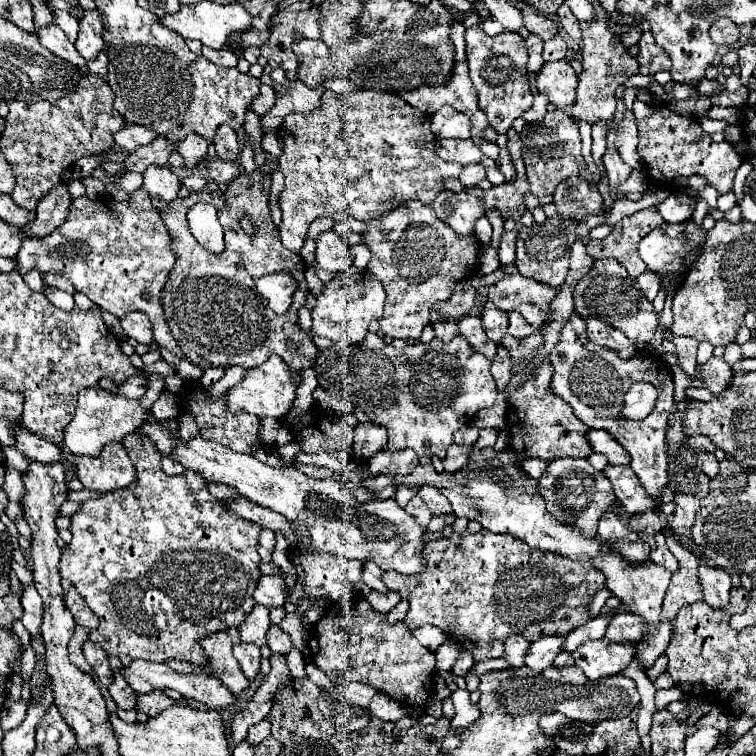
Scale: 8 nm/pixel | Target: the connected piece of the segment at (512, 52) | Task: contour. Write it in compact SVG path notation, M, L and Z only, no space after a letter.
M473 24L465 32L467 42L467 62L469 76L477 88L479 108L487 114L489 124L497 130L497 134L505 134L513 120L519 118L525 110L533 106L533 94L527 82L527 48L525 40L517 32L501 32L495 38L487 36L483 28Z

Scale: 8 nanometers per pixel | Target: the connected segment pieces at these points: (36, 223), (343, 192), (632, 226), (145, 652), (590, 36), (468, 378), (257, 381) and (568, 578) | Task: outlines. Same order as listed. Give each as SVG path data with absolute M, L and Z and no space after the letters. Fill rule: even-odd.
M59 184L57 188L53 188L53 192L49 192L49 196L41 200L41 204L37 204L37 218L25 228L21 228L23 238L49 236L61 224L61 220L65 220L69 212L69 204L71 204L71 196L67 192L67 186Z
M325 90L321 96L321 108L309 114L295 112L285 116L283 128L285 136L283 154L279 156L279 168L285 176L285 188L279 202L279 208L283 212L279 234L281 244L295 254L301 252L309 224L315 218L333 218L334 222L337 222L353 216L361 222L371 222L377 216L383 216L399 204L407 204L411 200L431 204L435 196L445 190L443 184L447 180L457 180L463 170L459 164L445 162L435 154L437 136L431 130L431 116L413 110L397 94L361 90L347 96L337 96L335 92Z
M635 214L633 218L623 218L619 224L613 226L611 234L603 240L589 240L587 252L595 260L599 258L615 258L621 262L623 268L627 268L631 278L637 278L641 272L645 272L645 264L639 258L637 244L639 240L651 232L655 226L663 226L663 218L659 214Z
M129 434L125 436L123 440L123 446L137 470L137 482L131 484L129 488L123 488L123 490L117 490L117 492L109 492L109 494L103 494L99 500L87 500L83 502L83 508L71 516L71 534L73 534L73 540L69 542L69 548L63 552L61 556L61 562L59 562L59 572L61 572L61 578L67 578L71 580L71 584L81 592L81 596L85 598L87 606L99 616L99 628L91 632L91 640L101 644L103 650L109 654L109 656L121 656L121 654L127 654L131 656L133 660L135 658L141 658L141 660L149 660L149 662L167 662L167 660L183 660L183 662L191 662L191 664L207 664L209 662L209 656L201 650L201 638L203 636L209 636L213 632L223 632L227 628L239 628L243 622L245 622L245 616L253 610L253 606L257 604L253 600L253 592L259 584L259 578L261 578L261 570L259 570L259 564L261 564L261 558L257 554L257 542L259 542L259 532L261 532L261 526L259 524L253 524L249 520L243 520L235 514L231 514L225 504L221 504L219 498L211 496L209 492L209 480L203 478L199 472L193 472L193 470L185 470L183 474L179 476L167 476L161 468L161 452L157 452L153 440L149 436L143 436L143 434Z
M595 20L593 24L581 24L581 74L579 74L579 86L577 86L577 100L571 108L571 118L577 122L597 124L607 122L615 114L615 90L621 82L627 82L629 76L635 76L639 72L637 58L629 56L627 48L621 44L619 36L609 32L605 28L605 20Z
M369 332L357 346L333 344L321 350L315 370L319 386L331 396L357 404L367 412L369 422L387 428L387 448L391 452L411 448L417 456L445 458L449 444L453 444L453 432L471 424L481 408L491 408L499 394L495 378L489 372L491 362L475 352L461 334L449 344L433 340L429 344L395 348ZM403 426L403 434L409 434L410 438L405 438L405 442L401 442Z
M271 356L261 366L251 368L243 378L243 382L239 382L229 390L229 410L237 412L245 408L249 414L255 414L255 416L281 418L293 406L295 396L297 396L297 384L295 384L293 370L279 356Z
M481 530L477 534L463 532L461 548L451 544L449 538L431 540L425 546L429 572L413 576L401 576L399 572L385 572L383 582L389 590L395 590L405 600L409 600L411 610L403 620L403 624L409 630L419 628L423 624L433 624L441 628L451 640L459 642L465 650L469 650L477 662L489 658L501 658L505 652L505 640L511 634L521 634L529 642L535 642L541 636L567 634L573 628L583 626L585 622L591 620L589 604L593 594L605 586L605 576L593 570L589 564L585 564L585 560L577 562L565 556L557 556L553 552L533 550L509 534L495 534L489 530Z

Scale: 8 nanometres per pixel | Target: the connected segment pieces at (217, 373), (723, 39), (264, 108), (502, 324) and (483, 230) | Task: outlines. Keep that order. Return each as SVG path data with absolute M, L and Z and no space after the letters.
M209 368L209 370L205 370L205 374L199 378L199 384L207 384L207 386L211 386L213 382L217 382L217 380L221 380L221 376L225 374L225 368Z
M720 18L713 24L713 42L719 46L732 46L739 38L739 30L729 18Z
M261 84L261 92L259 92L259 96L253 100L253 104L251 104L249 108L251 108L257 116L265 116L265 114L275 106L275 102L277 102L277 96L275 96L273 88L267 86L267 84Z
M487 300L481 320L483 320L483 328L485 328L487 336L499 344L501 338L507 334L507 314L501 312L499 308L495 308L495 304L491 300Z
M483 216L483 220L479 220L475 224L475 236L481 242L481 246L485 246L485 248L491 246L491 224L489 224L489 220L485 216Z

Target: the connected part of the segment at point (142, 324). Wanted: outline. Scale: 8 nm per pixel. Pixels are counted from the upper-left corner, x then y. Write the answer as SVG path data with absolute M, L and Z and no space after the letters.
M129 312L121 320L121 328L129 338L137 340L139 344L151 344L153 342L153 330L151 330L149 318L143 312Z

